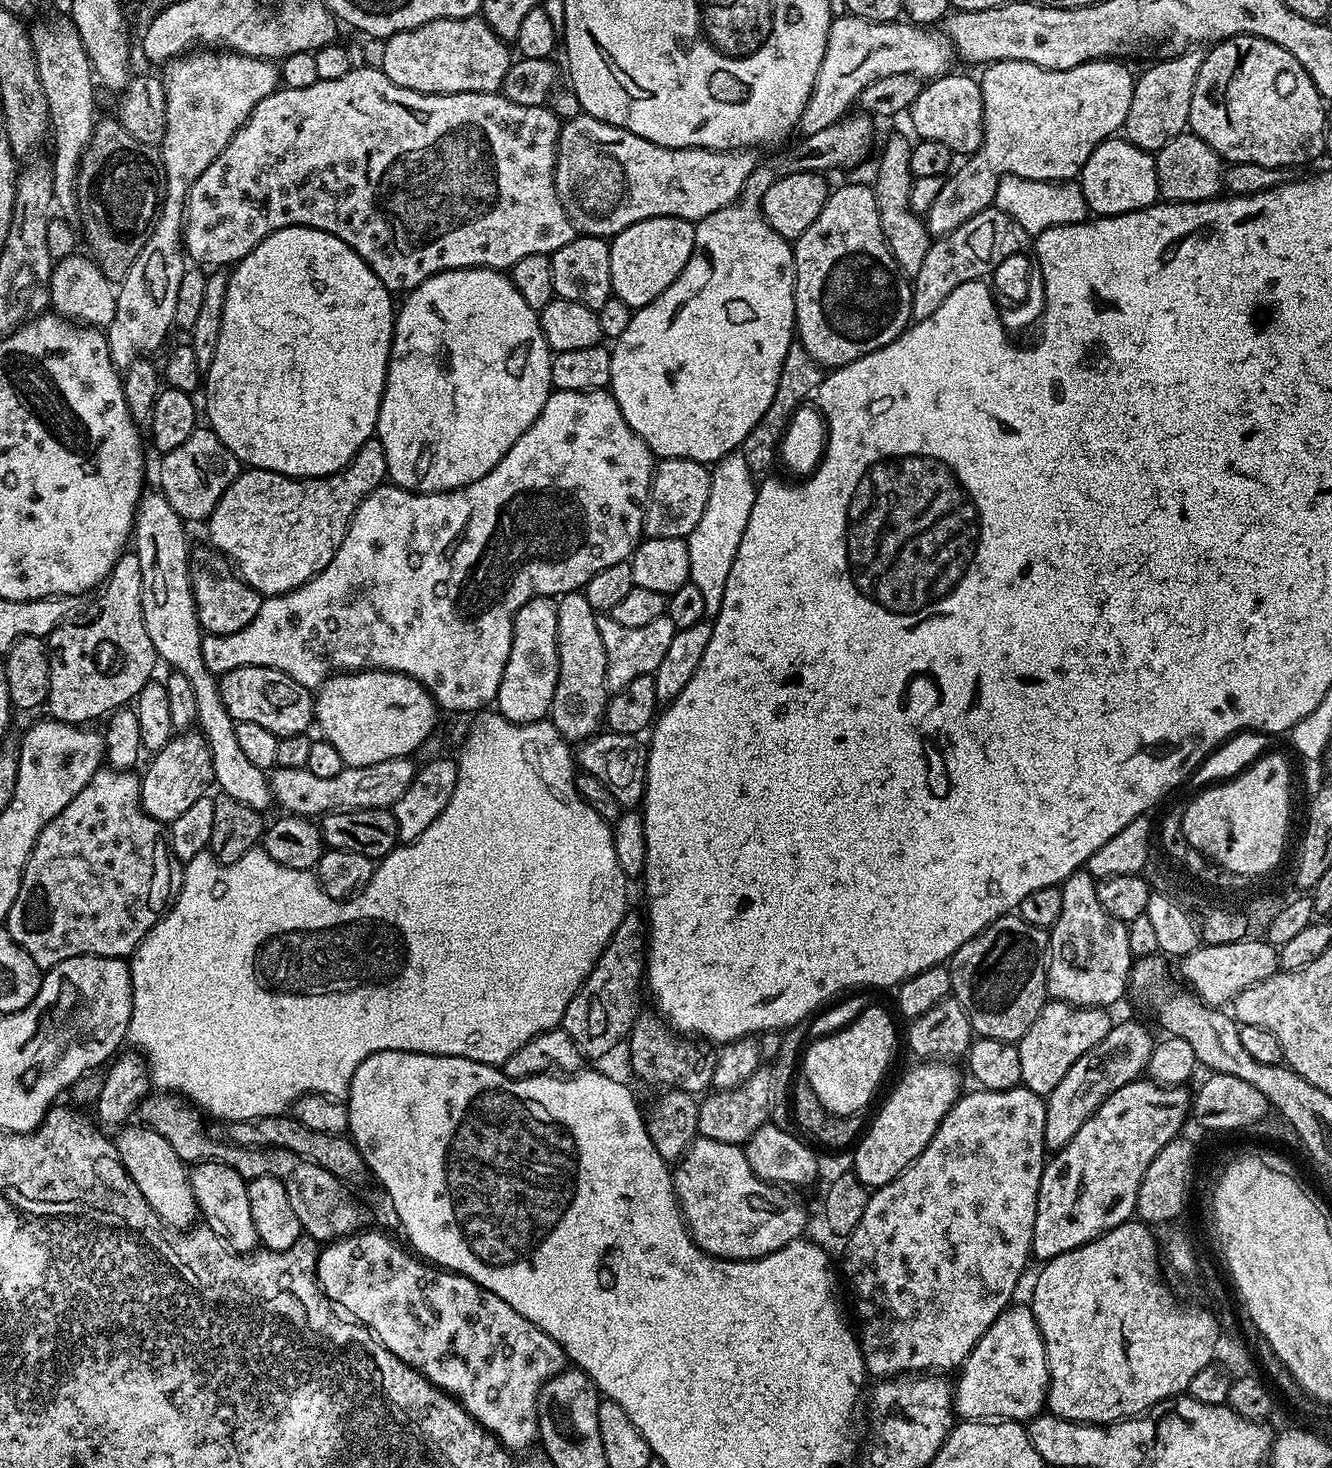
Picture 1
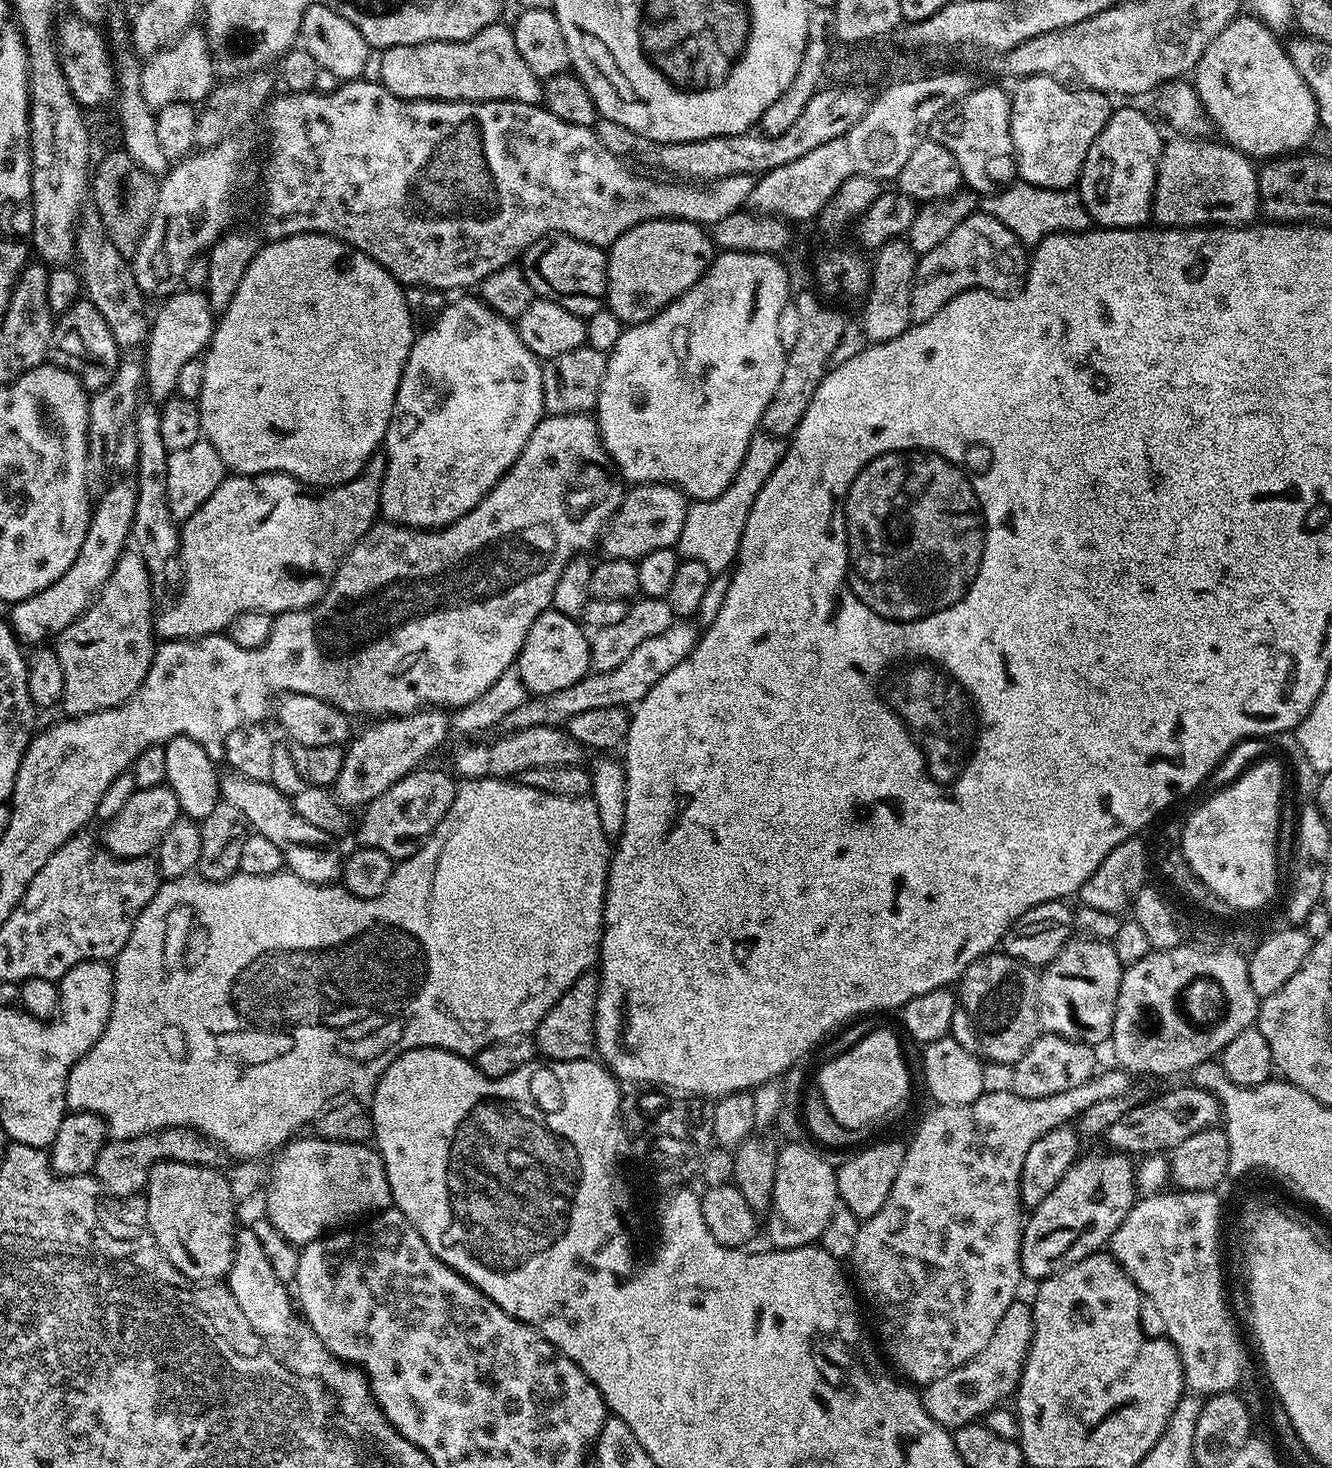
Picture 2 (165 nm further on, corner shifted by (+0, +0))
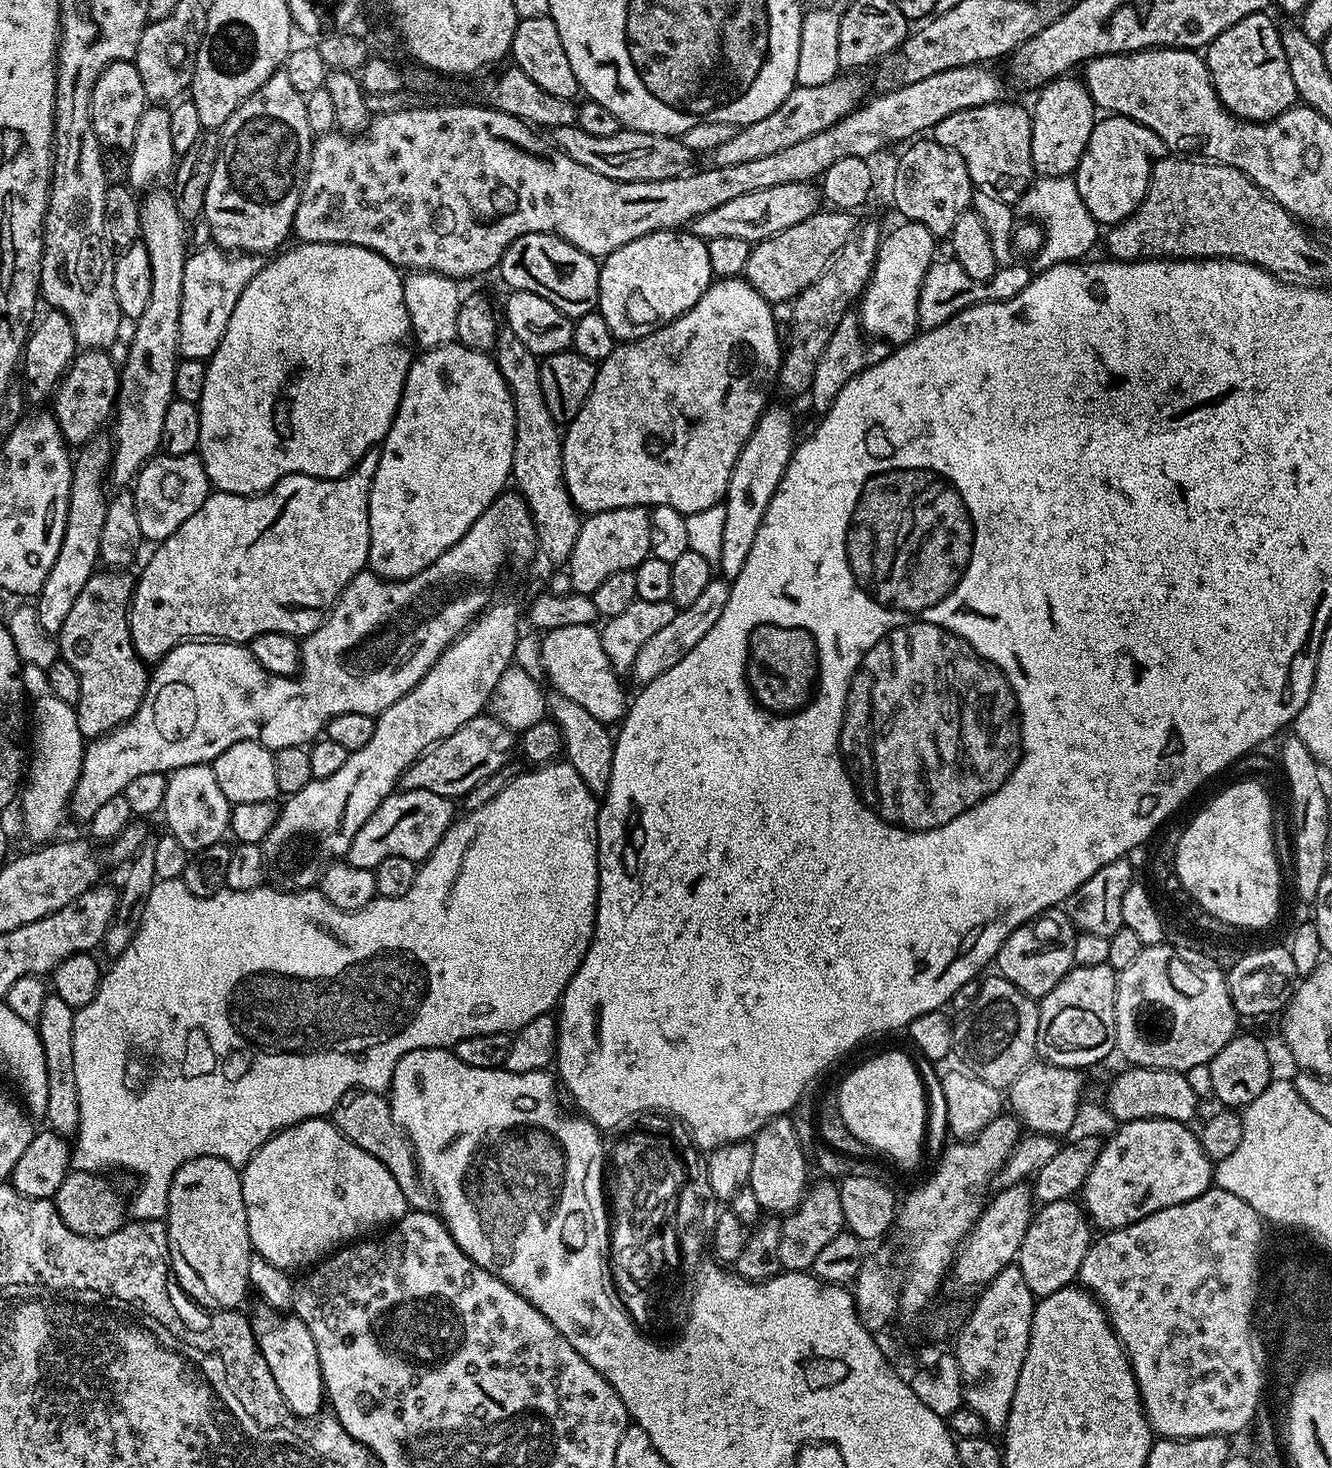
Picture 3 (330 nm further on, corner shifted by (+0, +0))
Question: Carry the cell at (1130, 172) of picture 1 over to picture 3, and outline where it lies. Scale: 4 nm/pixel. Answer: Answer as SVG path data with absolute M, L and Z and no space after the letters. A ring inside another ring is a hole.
M1108 114L1097 119L1090 142L1086 142L1086 150L1074 173L1078 194L1082 194L1082 202L1086 202L1086 210L1090 210L1097 225L1119 224L1134 214L1144 200L1152 168L1165 152L1164 143L1154 130L1130 118Z

